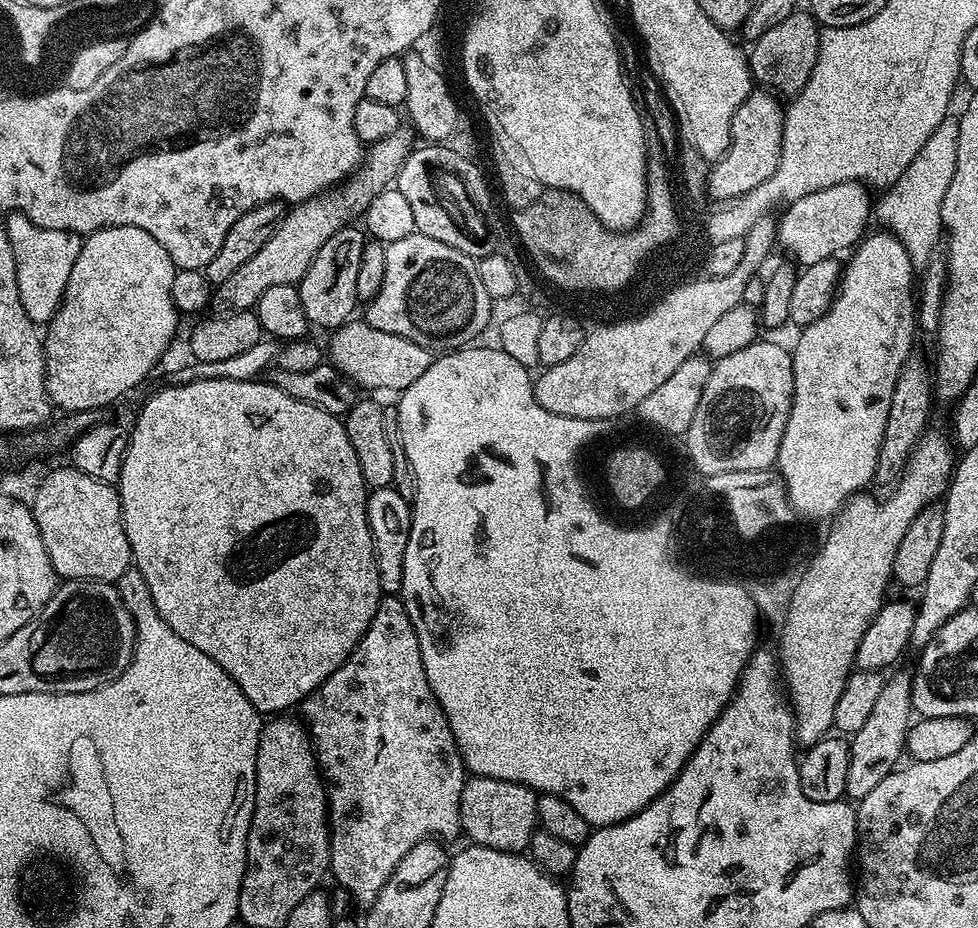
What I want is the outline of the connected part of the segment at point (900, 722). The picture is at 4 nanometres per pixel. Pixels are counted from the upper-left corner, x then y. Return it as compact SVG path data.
M893 671L882 686L882 695L875 702L874 710L862 730L851 733L848 749L850 750L850 770L846 774L844 796L849 801L858 802L882 782L890 773L896 771L901 763L900 755L906 752L908 729L914 720L912 710L913 673Z

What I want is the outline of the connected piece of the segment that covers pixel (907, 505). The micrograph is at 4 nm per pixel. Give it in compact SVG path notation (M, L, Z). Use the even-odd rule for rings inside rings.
M925 431L921 436L919 444L908 459L904 473L885 500L864 496L868 494L857 494L844 503L844 507L835 515L840 524L831 521L828 537L820 544L823 553L818 554L815 567L808 571L807 578L802 578L799 592L796 592L794 600L790 602L786 622L779 633L778 664L782 669L782 688L792 709L792 718L796 722L794 735L797 745L817 744L833 731L834 709L838 707L838 698L854 671L862 636L866 634L880 607L886 603L887 596L884 595L888 592L888 583L891 585L894 580L892 571L902 538L906 538L906 530L910 530L914 518L918 518L921 510L935 505L947 493L948 481L952 479L958 456L957 453L952 453L954 444L947 435L944 437L942 433L932 431Z

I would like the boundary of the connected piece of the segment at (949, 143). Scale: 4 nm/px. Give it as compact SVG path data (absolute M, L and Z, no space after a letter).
M946 118L926 138L926 146L918 150L914 162L902 170L902 178L889 188L883 189L884 196L875 201L874 216L881 220L883 227L906 246L906 254L910 254L913 265L924 266L933 259L936 247L942 244L942 198L946 198L946 190L950 186L950 178L954 178L954 162L958 154L959 119Z

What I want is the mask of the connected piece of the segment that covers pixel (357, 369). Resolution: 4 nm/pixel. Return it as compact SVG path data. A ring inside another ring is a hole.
M353 318L347 324L331 333L332 345L326 348L330 362L346 379L352 381L357 389L381 388L384 392L399 394L405 388L418 382L422 374L431 366L434 356L431 351L398 334L374 330L363 318Z

